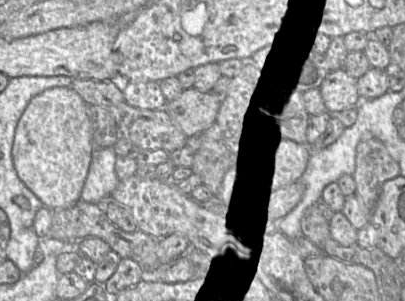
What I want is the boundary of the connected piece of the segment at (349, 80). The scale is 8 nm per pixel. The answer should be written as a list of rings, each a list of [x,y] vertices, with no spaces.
[[[343,69],[329,72],[317,88],[325,112],[330,115],[356,108],[361,99],[357,91],[357,79],[350,77]]]

